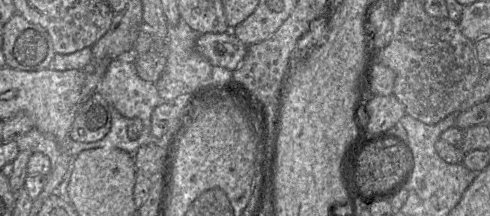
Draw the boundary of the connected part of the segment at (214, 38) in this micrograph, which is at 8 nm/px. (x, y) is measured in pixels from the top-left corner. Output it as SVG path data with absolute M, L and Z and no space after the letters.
M231 30L224 33L203 33L196 40L196 50L213 66L235 70L243 60L247 46Z

